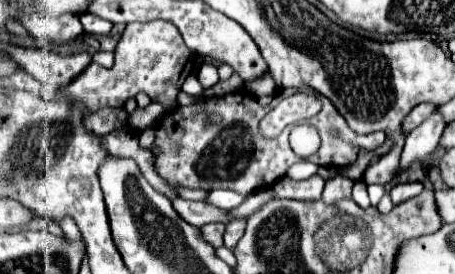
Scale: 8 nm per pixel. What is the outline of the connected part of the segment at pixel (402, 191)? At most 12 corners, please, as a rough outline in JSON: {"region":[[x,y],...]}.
{"region":[[397,183],[391,189],[395,205],[417,197],[421,183]]}

